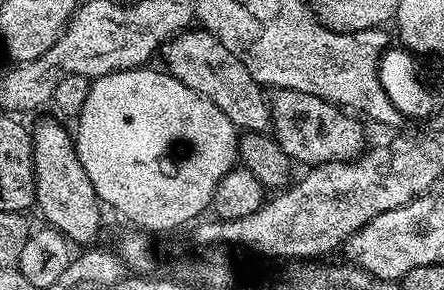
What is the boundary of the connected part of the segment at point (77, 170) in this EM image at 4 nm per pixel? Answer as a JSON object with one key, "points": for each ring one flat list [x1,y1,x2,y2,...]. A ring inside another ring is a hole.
{"points":[[42,122,38,127,33,127,32,160,36,184,34,201,36,210,46,217,45,225,49,229,59,230,67,243,74,245,75,242,78,248,97,243,98,233,102,230,104,207,98,201,96,188,92,188,88,172,84,172,84,164,80,164,80,156,76,156,73,133,54,122]]}

